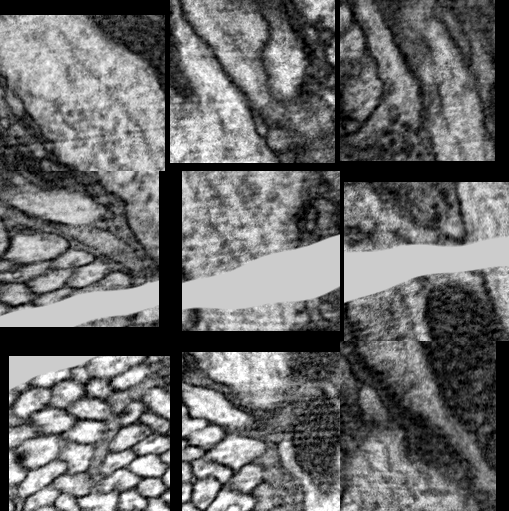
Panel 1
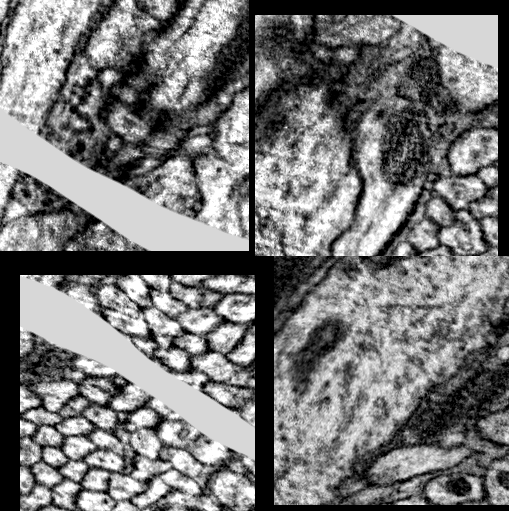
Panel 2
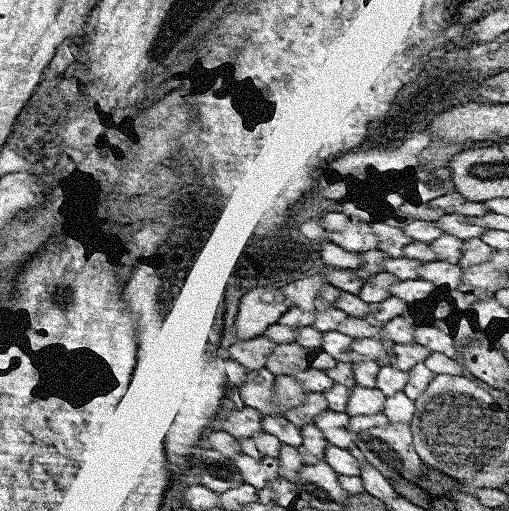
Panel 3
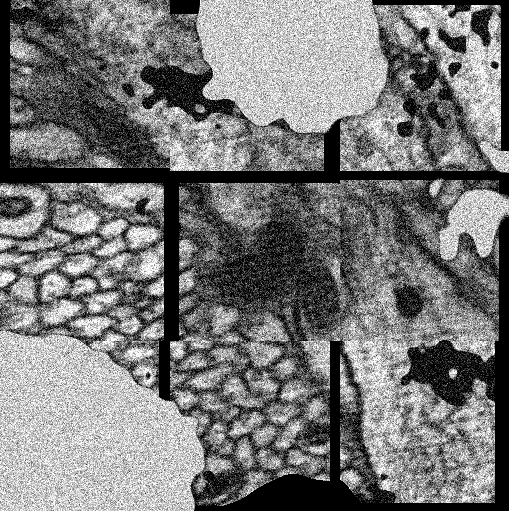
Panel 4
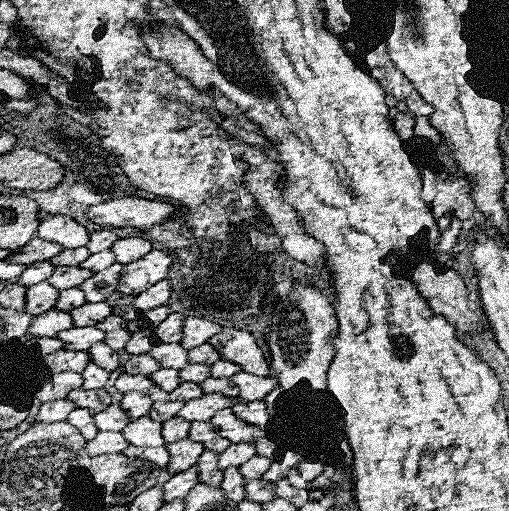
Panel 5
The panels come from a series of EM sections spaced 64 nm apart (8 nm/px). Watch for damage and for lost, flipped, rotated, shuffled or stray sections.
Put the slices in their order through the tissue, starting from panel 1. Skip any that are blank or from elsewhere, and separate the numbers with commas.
1, 2, 3, 4, 5

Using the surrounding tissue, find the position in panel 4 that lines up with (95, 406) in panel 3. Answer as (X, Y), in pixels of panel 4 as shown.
(385, 391)

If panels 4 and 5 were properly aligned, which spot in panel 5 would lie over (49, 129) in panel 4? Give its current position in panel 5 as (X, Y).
(20, 156)

